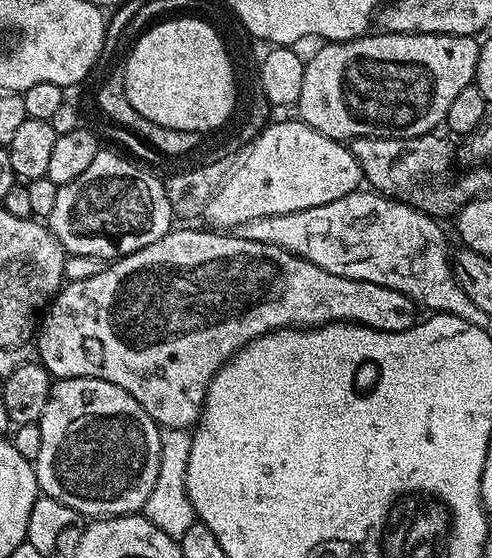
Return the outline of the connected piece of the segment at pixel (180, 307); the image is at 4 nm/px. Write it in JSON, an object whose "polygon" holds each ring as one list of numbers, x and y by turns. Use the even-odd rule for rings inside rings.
{"polygon":[[179,226,170,232,166,232,161,239,157,242,153,242,149,246,145,246,141,250,137,250,133,254,123,256,119,260,112,260,101,270,101,274,93,274,93,278,85,278,84,280,72,280,64,283,60,288,58,294,56,294,54,300,51,301,46,312,43,313,39,326,37,329,37,341,39,340,39,352,37,348,37,360,46,368,47,373,52,378,58,378,64,380,65,378,81,378,82,376,88,376,89,378,101,378,105,382,113,382,113,386,121,386,121,390,125,390,133,398,137,398,139,405,145,409,152,418,155,419,155,423,163,428,186,428,188,430,194,429,195,425,199,423,199,415,203,413,203,403,207,397,207,387,211,379,219,373,219,367,231,359,235,353,241,349,246,348,250,340,256,340,258,336,263,336,266,332,275,332,278,328,313,328,320,324,334,324,336,322,342,322,344,324,364,324,367,328,376,328,378,332,400,332,401,330,409,330,417,323,417,305,415,305,405,294,401,294,397,290,389,290,385,286,377,286,373,282,361,282,360,280,354,280,353,278,341,278,337,274,329,274,329,270,321,270,321,266,317,266,313,262,309,262,305,258,301,258,297,254,289,254,289,250,281,250,281,246,269,246,265,242,249,242,245,238,237,238,233,234,220,234,215,230,206,230,202,232,201,229,195,228,199,226]]}

